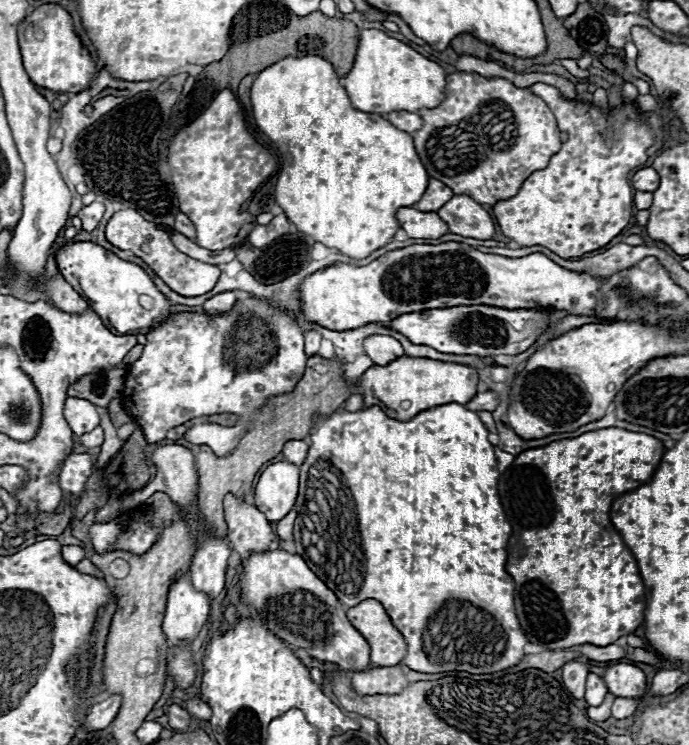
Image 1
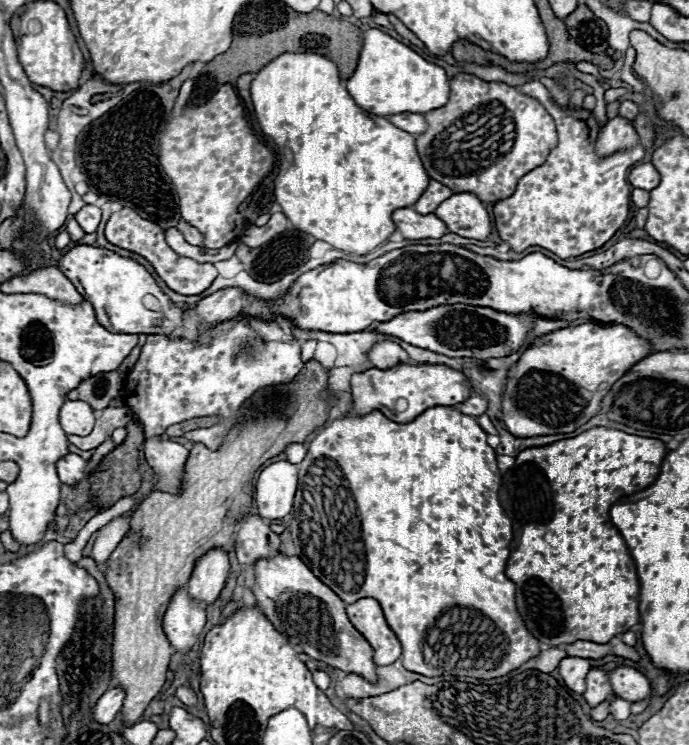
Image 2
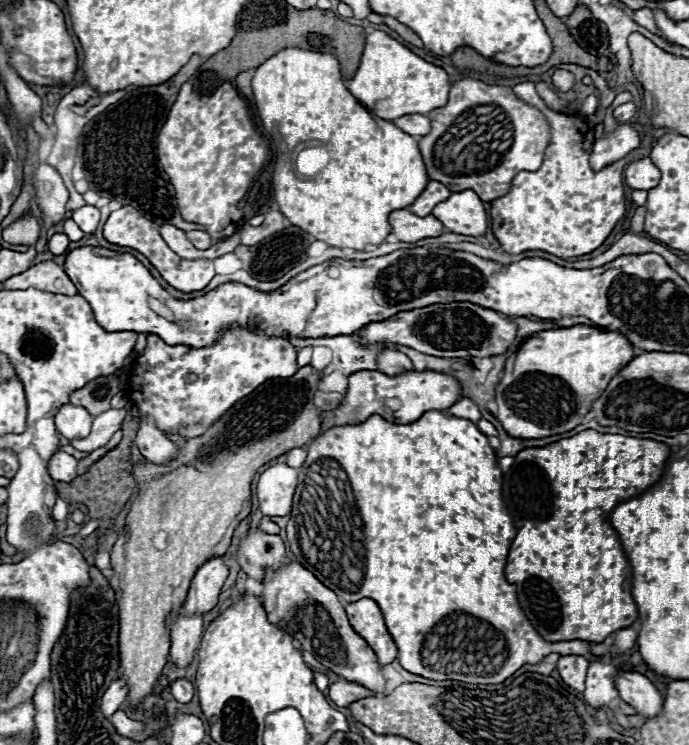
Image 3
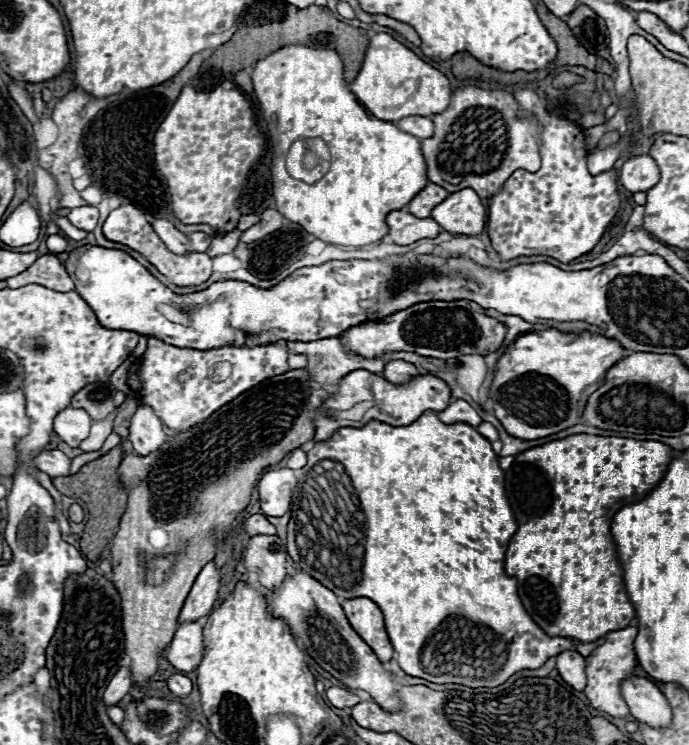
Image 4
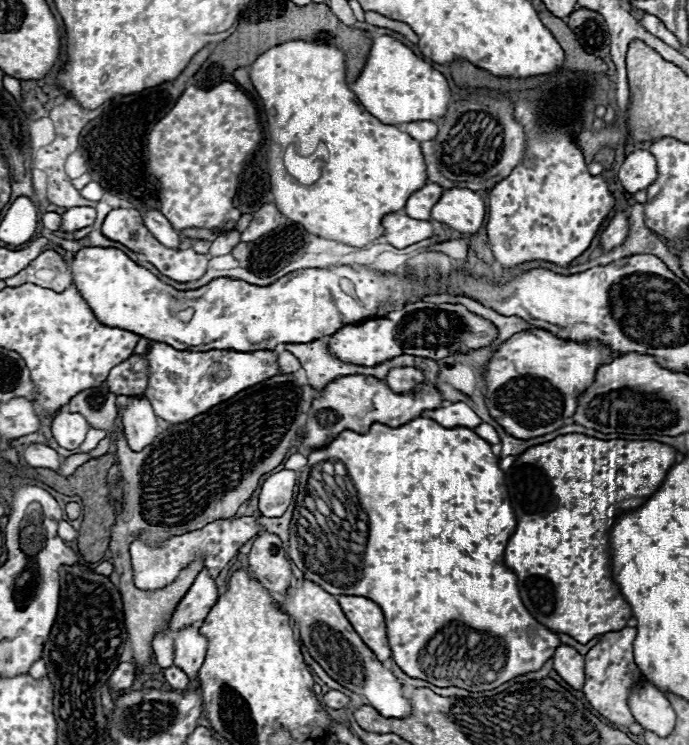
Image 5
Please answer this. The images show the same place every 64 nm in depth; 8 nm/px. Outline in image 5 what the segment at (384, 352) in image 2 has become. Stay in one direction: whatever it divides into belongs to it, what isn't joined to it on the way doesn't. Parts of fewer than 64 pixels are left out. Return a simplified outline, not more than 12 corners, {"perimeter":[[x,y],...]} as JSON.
{"perimeter":[[412,366],[392,368],[386,384],[394,392],[410,392],[424,382],[424,374]]}

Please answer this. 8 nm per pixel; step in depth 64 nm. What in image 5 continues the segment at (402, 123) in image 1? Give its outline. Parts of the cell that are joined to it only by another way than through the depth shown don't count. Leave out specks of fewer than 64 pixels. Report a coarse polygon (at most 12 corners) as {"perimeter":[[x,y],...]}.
{"perimeter":[[430,120],[400,124],[402,132],[424,142],[438,132]]}

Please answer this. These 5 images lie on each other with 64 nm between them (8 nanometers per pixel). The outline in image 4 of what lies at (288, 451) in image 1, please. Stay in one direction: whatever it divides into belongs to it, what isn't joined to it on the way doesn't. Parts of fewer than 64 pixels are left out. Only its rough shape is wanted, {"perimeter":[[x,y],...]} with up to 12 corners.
{"perimeter":[[292,450],[288,468],[300,470],[306,464],[306,452]]}

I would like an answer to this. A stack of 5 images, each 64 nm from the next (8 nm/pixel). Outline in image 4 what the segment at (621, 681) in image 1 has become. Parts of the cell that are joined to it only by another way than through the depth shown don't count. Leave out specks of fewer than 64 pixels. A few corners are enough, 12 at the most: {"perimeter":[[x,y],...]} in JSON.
{"perimeter":[[648,678],[622,680],[622,696],[636,720],[670,724],[672,710]]}

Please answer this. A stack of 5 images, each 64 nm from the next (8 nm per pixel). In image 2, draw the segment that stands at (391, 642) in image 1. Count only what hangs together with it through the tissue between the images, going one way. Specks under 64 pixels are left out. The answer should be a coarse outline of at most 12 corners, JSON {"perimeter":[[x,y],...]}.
{"perimeter":[[374,598],[346,606],[354,628],[374,648],[376,666],[402,656],[402,644]]}

